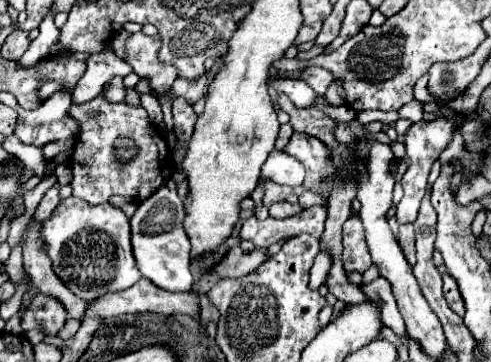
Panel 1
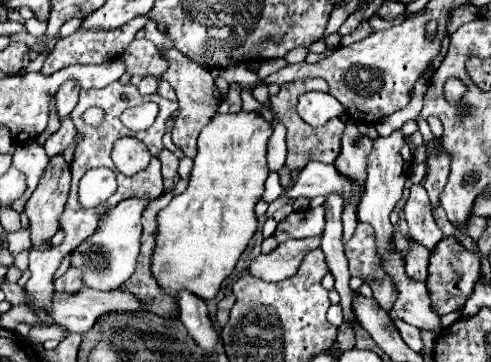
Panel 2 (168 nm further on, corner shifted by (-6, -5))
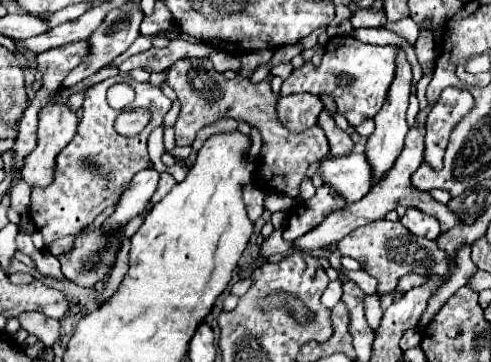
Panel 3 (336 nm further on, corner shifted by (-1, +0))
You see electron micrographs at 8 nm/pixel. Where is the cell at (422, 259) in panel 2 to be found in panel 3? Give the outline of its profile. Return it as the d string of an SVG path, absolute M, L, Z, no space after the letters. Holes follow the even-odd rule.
M409 273L409 275L405 275L405 277L401 277L399 279L399 291L409 291L409 289L413 289L413 287L417 287L417 285L421 285L421 283L425 283L425 279L421 277L421 275L417 275L417 273Z

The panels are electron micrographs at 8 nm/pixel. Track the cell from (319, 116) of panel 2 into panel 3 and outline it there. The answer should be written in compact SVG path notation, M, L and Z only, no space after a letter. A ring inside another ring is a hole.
M295 93L281 97L277 103L277 117L291 127L291 131L305 131L317 123L317 117L323 109L323 99L311 93Z

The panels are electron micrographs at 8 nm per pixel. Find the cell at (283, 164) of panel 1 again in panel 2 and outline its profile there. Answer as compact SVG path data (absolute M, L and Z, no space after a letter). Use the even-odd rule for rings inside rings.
M308 162L306 168L300 170L298 180L294 182L292 188L284 190L282 197L296 199L298 196L308 196L314 198L318 194L338 194L344 198L344 212L342 212L342 222L344 222L344 238L342 242L348 242L348 238L354 234L358 226L358 200L362 200L362 188L358 182L350 180L348 176L342 176L334 164L324 164L324 162Z

